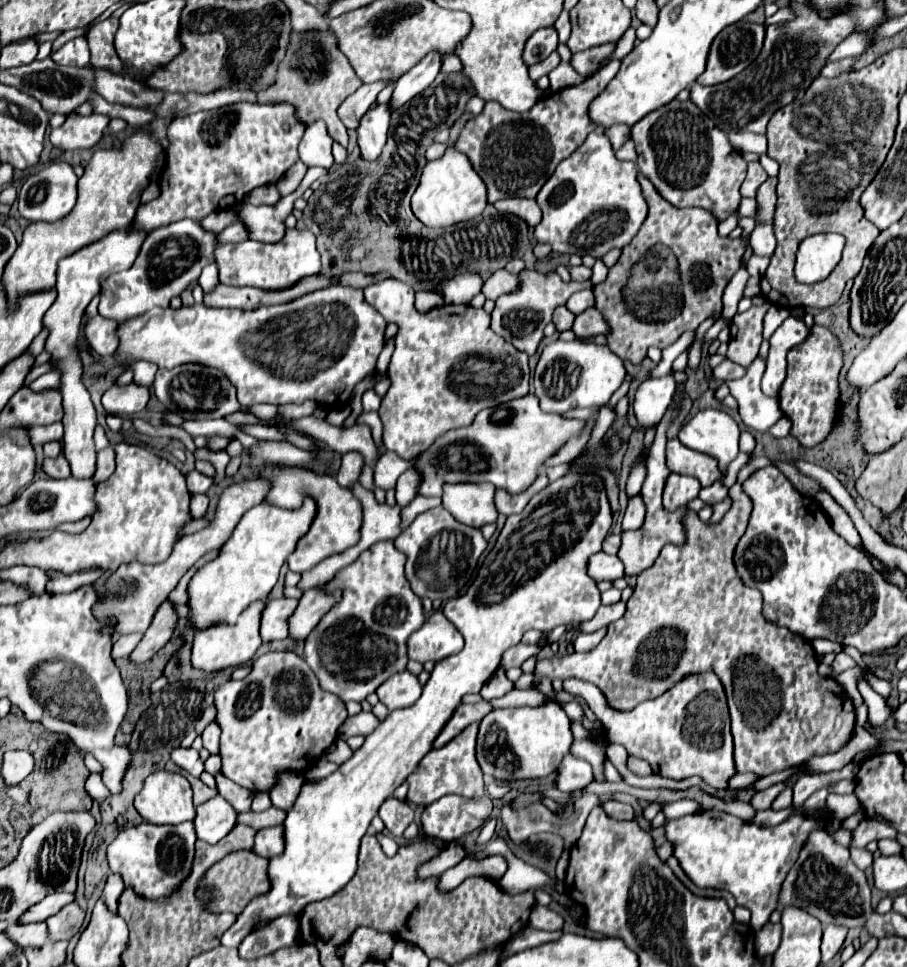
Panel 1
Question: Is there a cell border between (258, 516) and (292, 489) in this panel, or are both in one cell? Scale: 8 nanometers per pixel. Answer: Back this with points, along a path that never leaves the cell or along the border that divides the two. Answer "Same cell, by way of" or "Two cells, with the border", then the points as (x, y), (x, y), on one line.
Two cells, with the border (266, 499), (268, 502), (282, 508), (298, 509), (302, 505), (304, 498), (312, 497), (316, 501), (317, 512), (311, 525)

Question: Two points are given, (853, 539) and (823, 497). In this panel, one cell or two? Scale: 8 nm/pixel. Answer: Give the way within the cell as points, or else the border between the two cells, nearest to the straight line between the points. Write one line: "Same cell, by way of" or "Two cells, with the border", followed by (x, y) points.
Same cell, by way of (841, 517)

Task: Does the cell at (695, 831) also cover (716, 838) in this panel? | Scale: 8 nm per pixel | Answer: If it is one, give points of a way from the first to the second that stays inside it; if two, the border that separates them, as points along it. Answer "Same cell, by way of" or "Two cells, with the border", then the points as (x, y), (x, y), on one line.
Same cell, by way of (705, 838)

